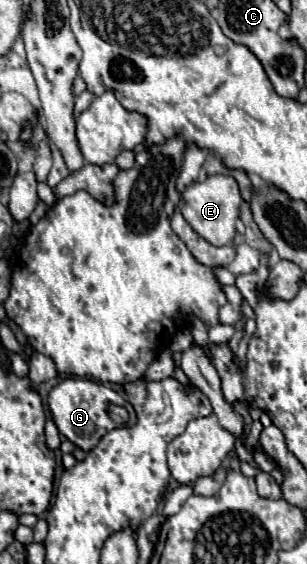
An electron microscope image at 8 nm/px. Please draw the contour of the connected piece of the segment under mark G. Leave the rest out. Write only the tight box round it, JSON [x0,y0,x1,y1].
[48,377,136,451]

